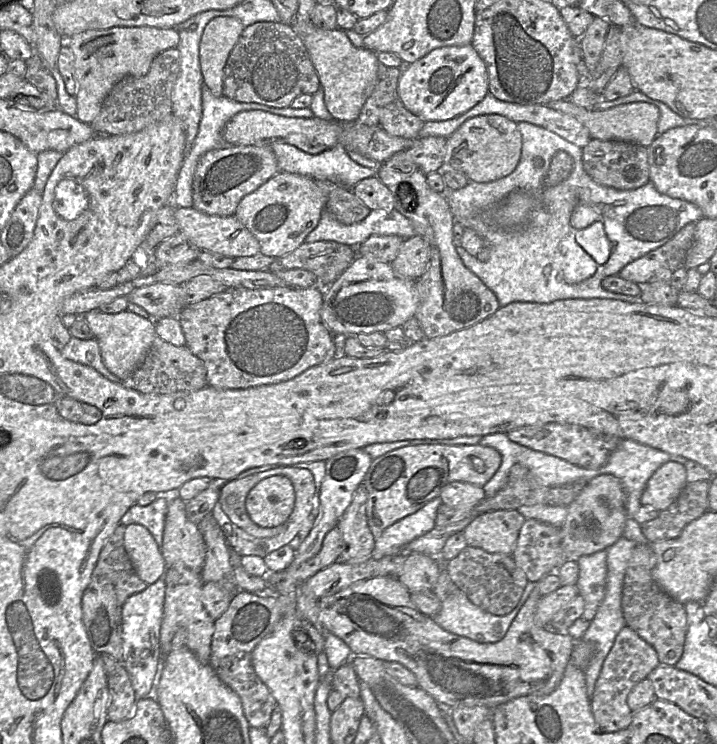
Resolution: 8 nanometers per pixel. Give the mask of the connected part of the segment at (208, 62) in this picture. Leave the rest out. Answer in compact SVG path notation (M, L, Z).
M223 16L213 18L204 29L199 47L200 67L204 83L216 97L224 96L224 69L244 28L239 19Z

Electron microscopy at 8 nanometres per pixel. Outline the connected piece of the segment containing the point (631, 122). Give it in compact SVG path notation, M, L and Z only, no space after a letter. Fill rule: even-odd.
M565 98L547 106L574 117L589 130L592 139L623 141L649 147L657 136L659 109L646 102L628 103L608 110L587 110L574 104L570 98Z

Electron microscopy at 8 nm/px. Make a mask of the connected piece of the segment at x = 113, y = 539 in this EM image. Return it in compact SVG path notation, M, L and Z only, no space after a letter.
M119 524L102 547L91 580L82 596L83 623L93 650L107 654L123 663L123 639L121 627L122 607L133 594L147 588L148 584L136 574L123 543L126 526Z

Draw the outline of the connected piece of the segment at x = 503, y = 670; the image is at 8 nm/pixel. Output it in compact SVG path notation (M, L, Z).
M396 577L362 580L318 601L319 624L324 632L343 640L353 656L371 656L402 664L417 678L417 687L449 709L460 706L485 706L490 709L527 695L545 696L559 685L571 661L574 639L567 632L538 627L534 616L541 594L537 585L510 624L505 636L496 643L479 643L440 627L432 617L421 613L410 599L410 592Z

